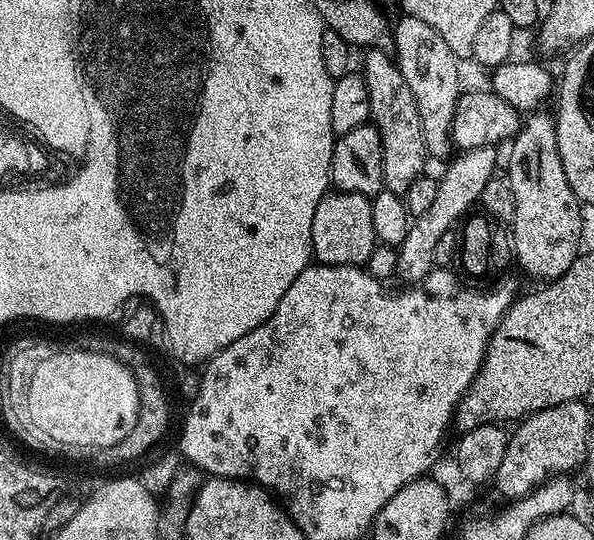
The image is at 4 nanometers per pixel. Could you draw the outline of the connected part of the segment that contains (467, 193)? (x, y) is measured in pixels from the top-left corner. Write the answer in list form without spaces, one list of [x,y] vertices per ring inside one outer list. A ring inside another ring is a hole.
[[[484,145],[478,149],[466,149],[458,152],[448,162],[445,174],[440,174],[437,186],[439,192],[435,194],[431,208],[419,215],[410,224],[407,231],[407,239],[397,249],[397,272],[398,278],[402,277],[405,283],[416,283],[424,279],[433,270],[433,256],[435,246],[439,244],[439,238],[443,236],[443,231],[453,229],[456,221],[468,211],[472,205],[476,206],[483,195],[483,187],[495,176],[493,169],[497,165],[498,150],[492,145]]]

